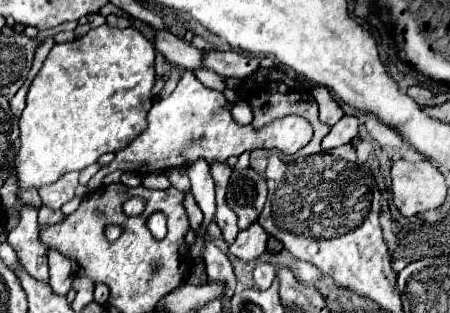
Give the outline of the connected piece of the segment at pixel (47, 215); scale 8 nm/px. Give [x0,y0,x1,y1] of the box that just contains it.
[39,206,65,228]

